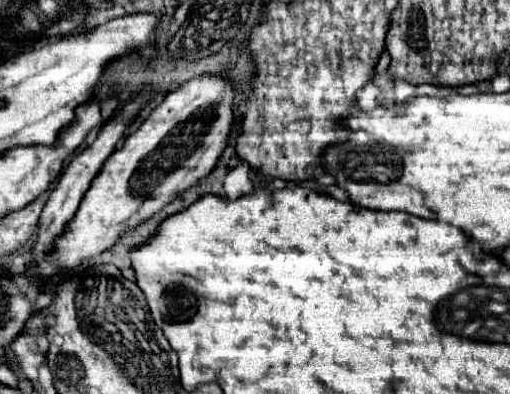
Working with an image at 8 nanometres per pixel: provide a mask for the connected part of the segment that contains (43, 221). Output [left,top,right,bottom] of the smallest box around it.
[31,98,143,264]

